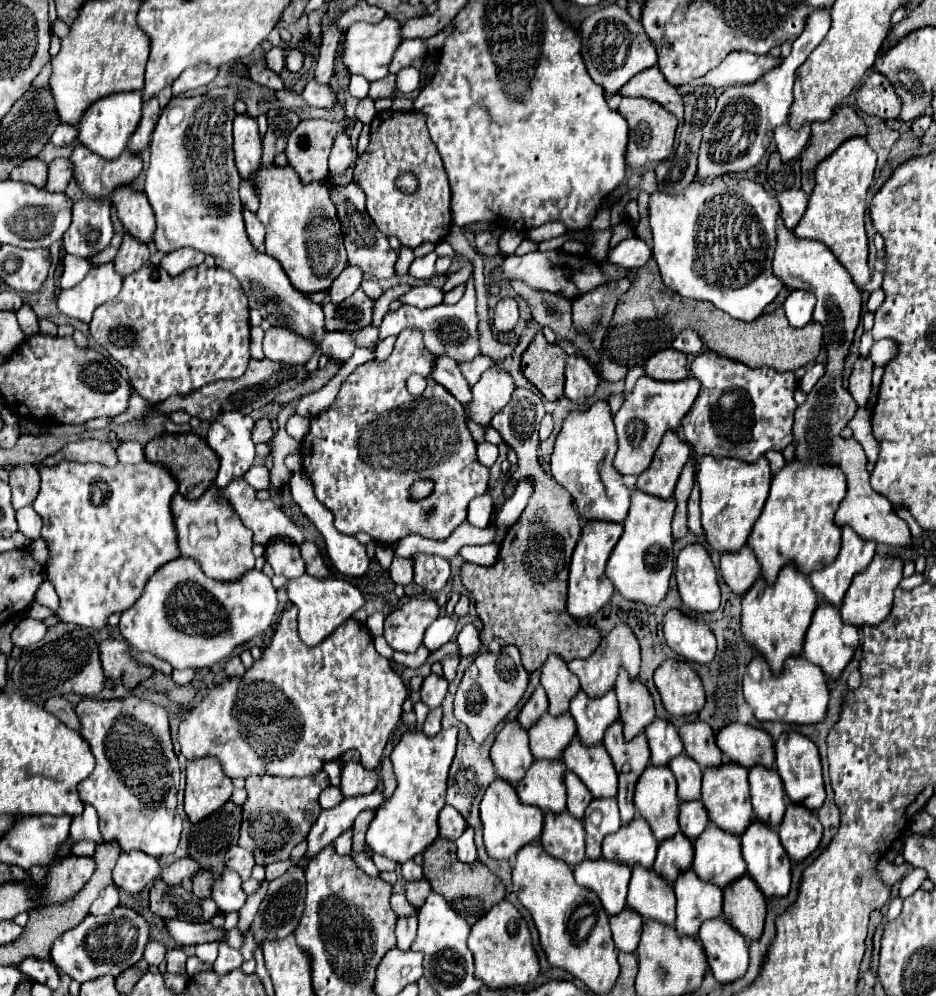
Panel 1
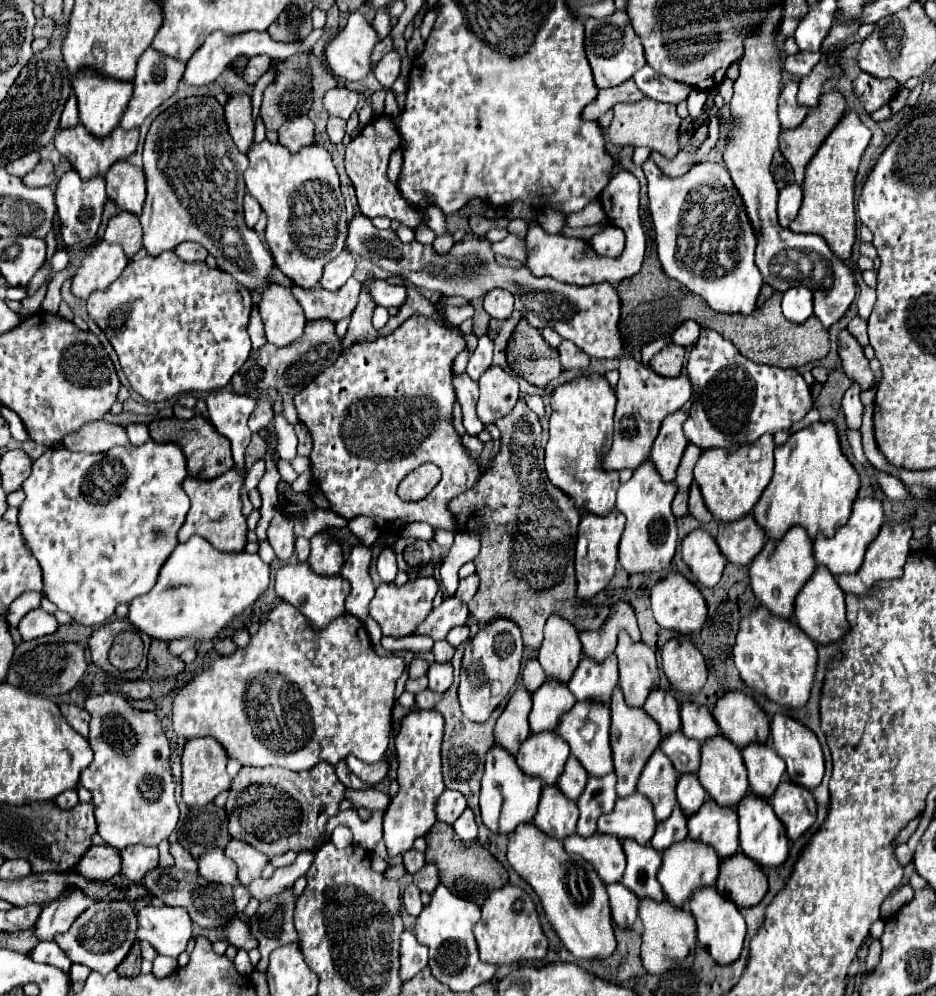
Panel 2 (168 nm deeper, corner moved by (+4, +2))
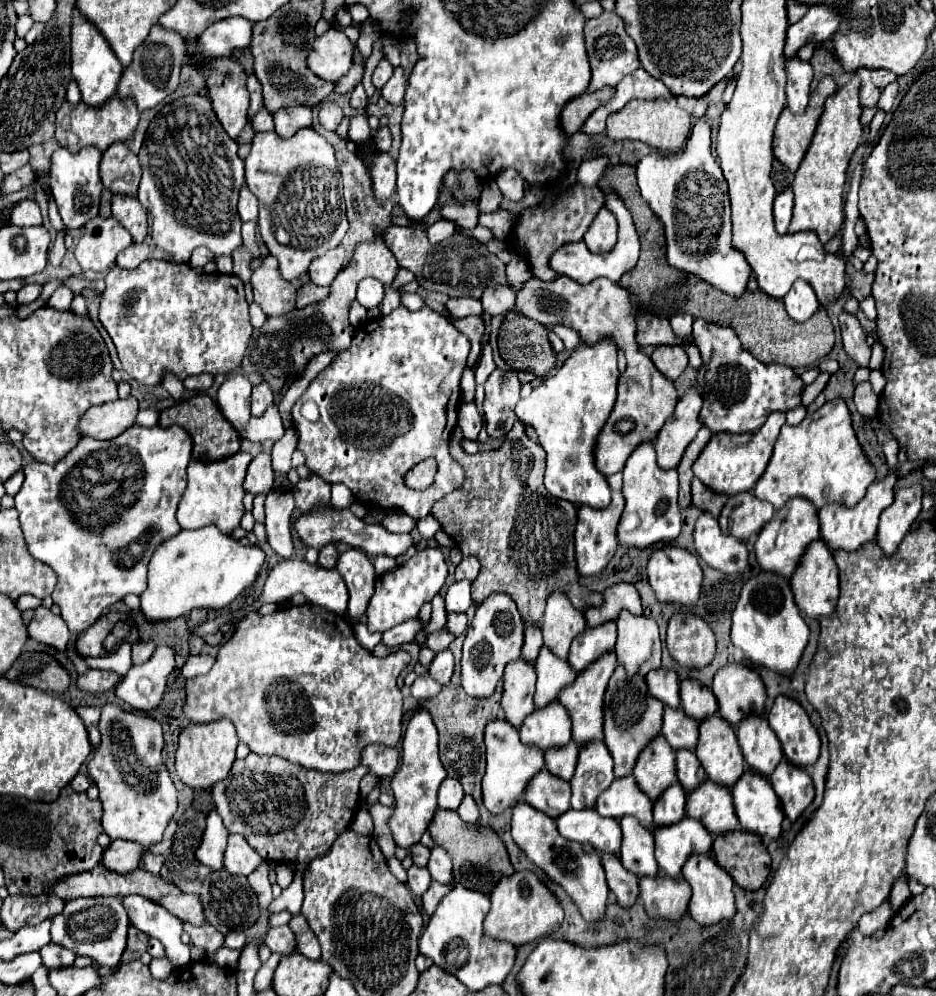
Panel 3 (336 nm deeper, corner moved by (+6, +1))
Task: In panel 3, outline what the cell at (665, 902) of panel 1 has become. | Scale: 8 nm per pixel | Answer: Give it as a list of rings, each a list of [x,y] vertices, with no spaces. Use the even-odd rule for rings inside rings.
[[[625,817],[619,821],[623,831],[623,845],[621,845],[621,863],[633,875],[641,877],[657,877],[657,861],[653,857],[653,831],[639,825],[637,819]]]

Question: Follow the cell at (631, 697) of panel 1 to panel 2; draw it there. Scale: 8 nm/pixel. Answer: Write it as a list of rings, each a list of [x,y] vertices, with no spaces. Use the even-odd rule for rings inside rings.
[[[623,630],[615,648],[619,658],[619,686],[625,694],[629,706],[643,706],[649,692],[659,686],[659,666],[657,656],[651,646],[645,642],[633,642],[631,636]]]

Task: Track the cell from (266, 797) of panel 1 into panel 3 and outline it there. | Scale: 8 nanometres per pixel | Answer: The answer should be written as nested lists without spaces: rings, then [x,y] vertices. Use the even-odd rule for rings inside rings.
[[[249,753],[245,759],[233,763],[233,769],[229,771],[227,779],[215,783],[211,793],[213,793],[213,801],[215,801],[215,807],[217,807],[217,813],[221,815],[221,819],[223,819],[223,823],[225,823],[227,831],[229,831],[229,833],[241,833],[241,835],[247,839],[247,843],[249,843],[265,861],[269,861],[269,863],[309,863],[311,859],[315,859],[315,857],[327,853],[327,851],[331,849],[333,841],[337,839],[339,831],[343,831],[343,829],[349,827],[349,823],[351,823],[351,819],[353,819],[353,815],[357,813],[357,807],[359,807],[359,781],[361,781],[361,777],[363,777],[365,773],[367,773],[365,767],[355,767],[355,769],[351,769],[351,771],[341,771],[341,773],[321,773],[321,771],[303,769],[303,767],[299,767],[299,765],[293,765],[293,763],[285,761],[285,759],[281,759],[281,757],[259,757],[259,755],[255,755],[255,753]]]

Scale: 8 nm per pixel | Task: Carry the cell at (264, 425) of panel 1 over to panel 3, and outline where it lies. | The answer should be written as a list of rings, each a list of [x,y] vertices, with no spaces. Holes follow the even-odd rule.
[[[263,381],[257,387],[253,387],[253,395],[251,395],[251,415],[253,417],[261,417],[265,413],[267,407],[273,405],[273,391],[271,387]]]

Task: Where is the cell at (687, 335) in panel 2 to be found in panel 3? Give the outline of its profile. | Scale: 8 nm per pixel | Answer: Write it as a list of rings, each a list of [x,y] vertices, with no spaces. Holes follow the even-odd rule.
[[[675,315],[671,319],[671,329],[675,331],[677,337],[689,337],[691,335],[691,325],[693,325],[691,315]]]

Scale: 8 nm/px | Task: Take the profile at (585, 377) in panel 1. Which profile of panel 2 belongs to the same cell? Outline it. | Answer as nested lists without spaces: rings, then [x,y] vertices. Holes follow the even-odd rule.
[[[563,340],[561,346],[559,346],[559,354],[561,354],[563,368],[577,368],[579,372],[585,372],[587,370],[589,356],[581,348],[577,348],[573,342]]]

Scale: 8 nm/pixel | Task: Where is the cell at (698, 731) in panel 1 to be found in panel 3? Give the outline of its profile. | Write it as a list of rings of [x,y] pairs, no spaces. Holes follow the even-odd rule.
[[[683,681],[681,683],[681,709],[695,721],[703,721],[717,713],[715,695],[701,687],[697,681]]]

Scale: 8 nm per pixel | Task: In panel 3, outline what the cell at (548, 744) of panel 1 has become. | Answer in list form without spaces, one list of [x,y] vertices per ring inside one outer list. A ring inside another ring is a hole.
[[[541,649],[537,663],[535,663],[535,671],[537,671],[537,691],[535,691],[535,707],[543,709],[547,705],[551,705],[551,701],[557,699],[559,691],[567,685],[573,683],[575,673],[571,671],[569,663],[555,657],[549,649]]]

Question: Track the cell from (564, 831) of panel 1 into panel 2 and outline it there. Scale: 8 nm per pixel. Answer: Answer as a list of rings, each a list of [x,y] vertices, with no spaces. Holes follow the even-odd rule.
[[[545,784],[541,790],[541,802],[537,806],[533,822],[537,822],[537,826],[553,838],[567,838],[569,834],[575,832],[577,818],[579,818],[577,804],[569,800],[559,790],[559,786]]]

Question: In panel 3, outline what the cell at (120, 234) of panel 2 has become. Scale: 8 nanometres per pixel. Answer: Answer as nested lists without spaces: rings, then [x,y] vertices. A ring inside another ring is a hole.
[[[113,195],[113,217],[131,233],[133,243],[143,243],[147,235],[147,215],[137,197]]]

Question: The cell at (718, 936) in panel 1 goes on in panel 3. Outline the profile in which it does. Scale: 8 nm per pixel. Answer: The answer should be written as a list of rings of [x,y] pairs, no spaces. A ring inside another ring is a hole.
[[[691,855],[687,865],[683,867],[683,879],[691,885],[693,891],[689,913],[701,927],[711,927],[711,923],[725,923],[735,917],[737,907],[733,895],[733,879],[715,863],[711,855]]]

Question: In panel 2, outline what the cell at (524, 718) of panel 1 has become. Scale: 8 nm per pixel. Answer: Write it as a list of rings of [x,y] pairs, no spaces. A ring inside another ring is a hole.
[[[531,658],[531,660],[525,662],[525,668],[523,668],[523,684],[531,692],[535,692],[541,686],[541,682],[545,682],[545,678],[547,676],[545,676],[545,672],[543,672],[543,668],[541,668],[541,664],[539,664],[537,658]]]

